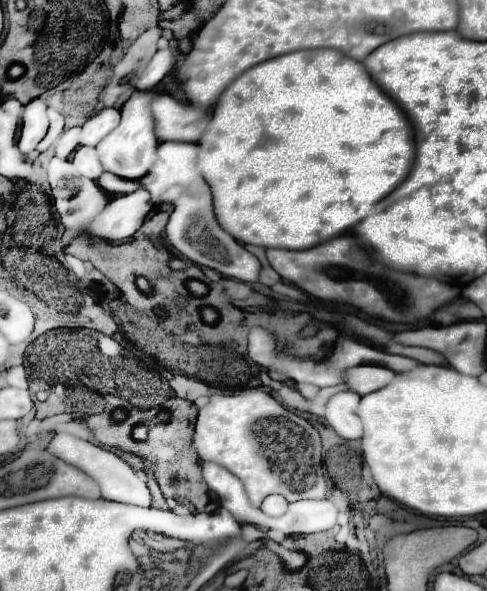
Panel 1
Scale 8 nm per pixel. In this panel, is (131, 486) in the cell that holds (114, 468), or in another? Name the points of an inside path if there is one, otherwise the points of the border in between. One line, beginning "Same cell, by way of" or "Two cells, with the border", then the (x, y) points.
Same cell, by way of (124, 477)

